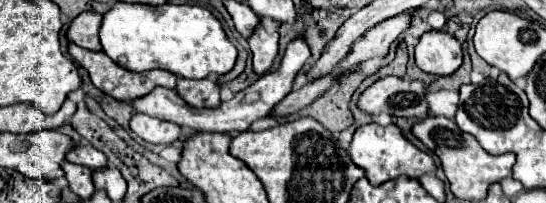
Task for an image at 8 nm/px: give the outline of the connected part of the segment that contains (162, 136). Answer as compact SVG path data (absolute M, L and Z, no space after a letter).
M135 114L131 118L131 130L151 144L173 144L181 136L181 126L165 120L157 120L147 114Z

